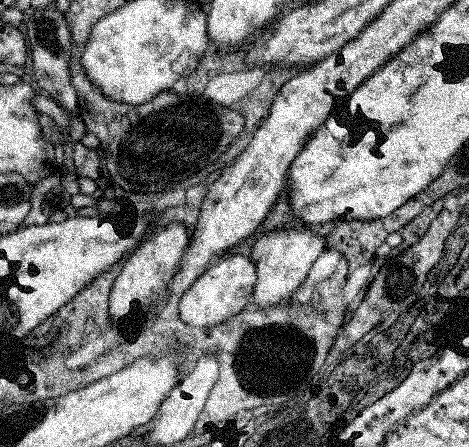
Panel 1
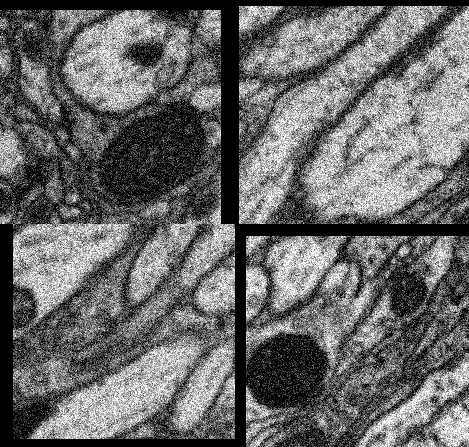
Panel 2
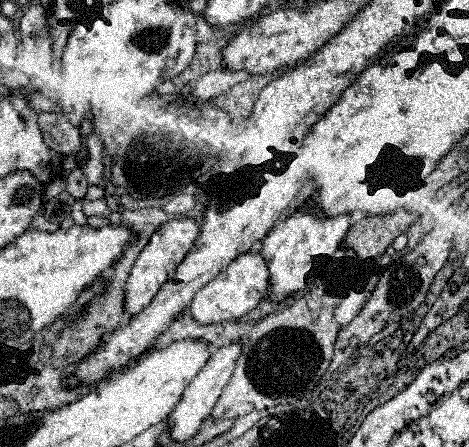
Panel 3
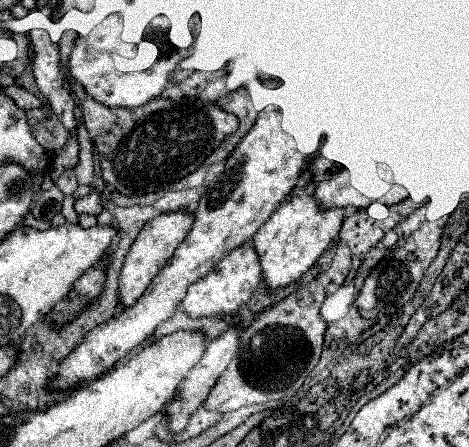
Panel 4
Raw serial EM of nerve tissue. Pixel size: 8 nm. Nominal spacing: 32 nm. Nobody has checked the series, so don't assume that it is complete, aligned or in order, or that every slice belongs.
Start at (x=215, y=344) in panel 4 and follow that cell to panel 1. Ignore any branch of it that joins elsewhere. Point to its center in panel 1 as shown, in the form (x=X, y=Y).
(x=177, y=415)

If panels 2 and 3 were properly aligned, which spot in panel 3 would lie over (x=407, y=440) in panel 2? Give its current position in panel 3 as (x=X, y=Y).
(x=405, y=432)

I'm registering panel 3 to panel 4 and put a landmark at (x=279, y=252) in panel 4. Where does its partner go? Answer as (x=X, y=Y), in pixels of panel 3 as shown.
(x=288, y=256)

